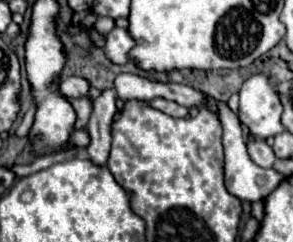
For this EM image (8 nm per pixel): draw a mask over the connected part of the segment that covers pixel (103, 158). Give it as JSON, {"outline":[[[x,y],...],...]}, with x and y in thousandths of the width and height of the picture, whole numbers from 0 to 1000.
{"outline":[[[352,368],[331,409],[317,409],[317,459],[304,483],[304,558],[311,591],[297,607],[297,640],[311,665],[331,682],[365,674],[365,632],[379,616],[379,508],[386,475],[399,459],[392,442],[392,376],[386,368]]]}

